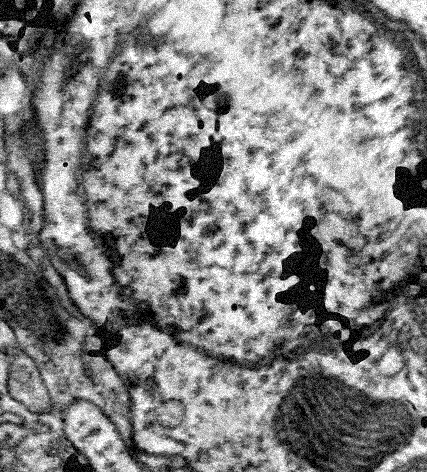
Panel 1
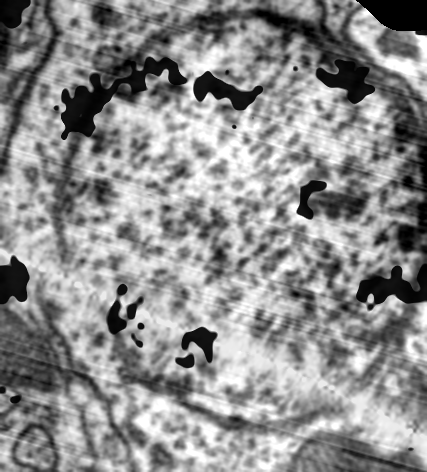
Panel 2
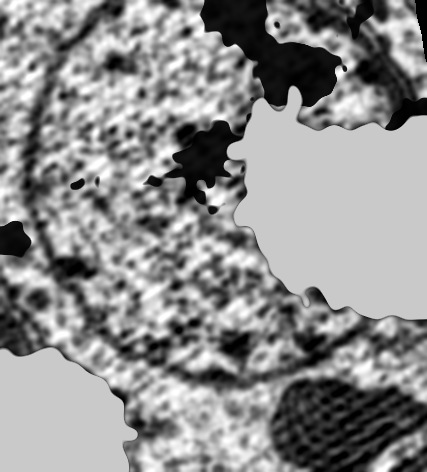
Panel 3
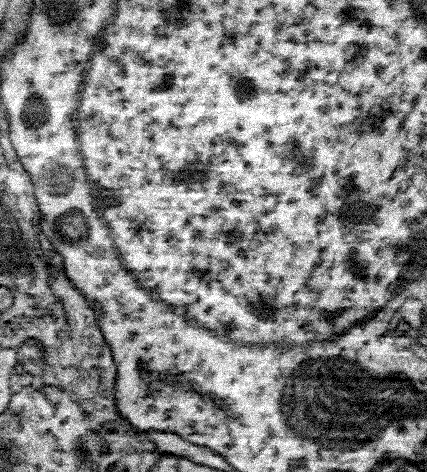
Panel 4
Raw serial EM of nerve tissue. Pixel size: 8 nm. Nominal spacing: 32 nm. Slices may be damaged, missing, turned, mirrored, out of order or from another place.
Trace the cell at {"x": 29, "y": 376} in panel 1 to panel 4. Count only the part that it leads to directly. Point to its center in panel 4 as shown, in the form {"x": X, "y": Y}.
{"x": 29, "y": 352}

